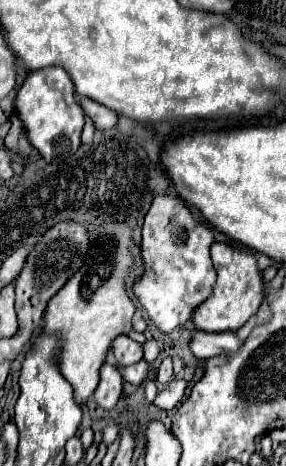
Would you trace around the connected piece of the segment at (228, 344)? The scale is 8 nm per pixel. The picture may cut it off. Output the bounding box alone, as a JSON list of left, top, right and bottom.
[189,331,241,361]

